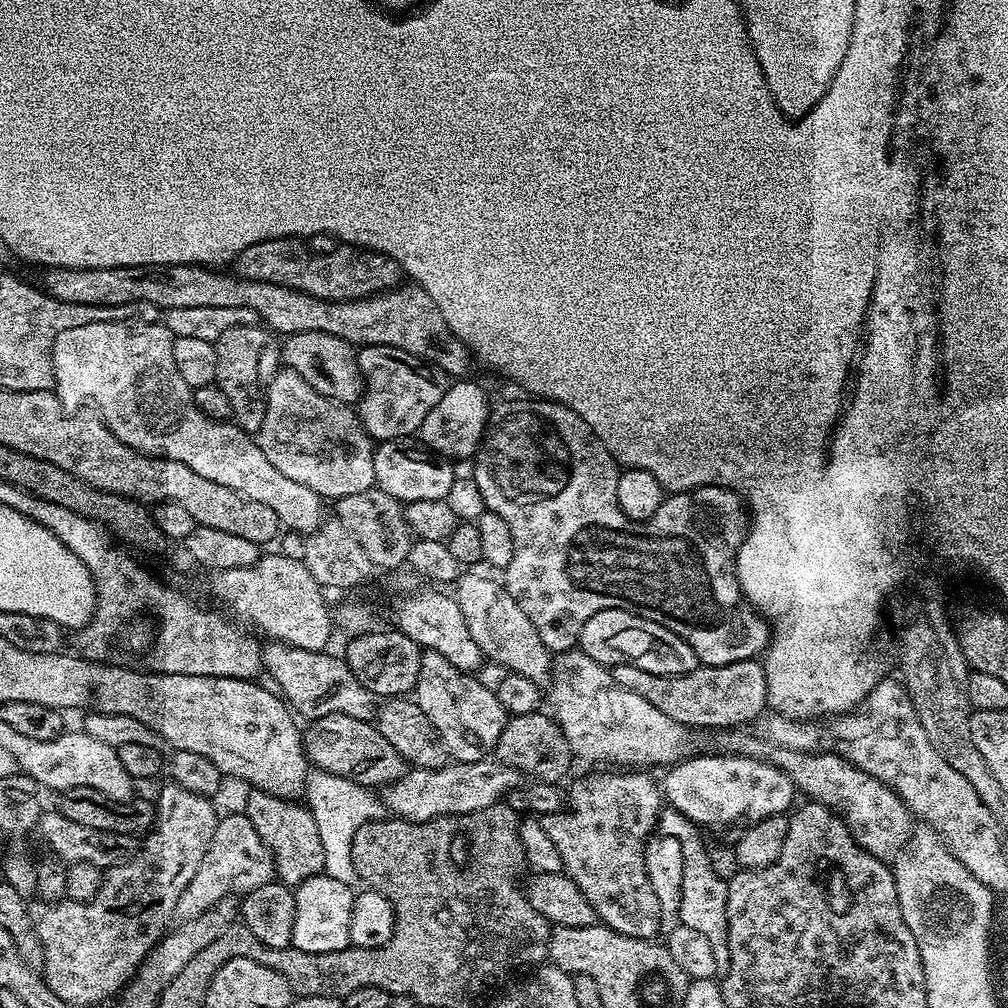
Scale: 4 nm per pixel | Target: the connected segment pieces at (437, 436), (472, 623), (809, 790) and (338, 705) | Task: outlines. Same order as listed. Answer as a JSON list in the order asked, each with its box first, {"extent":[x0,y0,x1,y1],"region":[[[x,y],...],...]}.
[{"extent":[418,378,490,462],"region":[[[460,378],[449,383],[446,394],[442,394],[438,406],[434,406],[430,414],[426,414],[418,436],[424,447],[432,449],[436,455],[452,462],[464,459],[467,461],[475,457],[489,419],[490,403],[488,404],[487,394],[472,381],[472,378]]]},{"extent":[454,570,553,686],"region":[[[480,570],[461,571],[454,585],[454,595],[458,602],[458,610],[462,610],[462,618],[466,618],[466,626],[470,626],[470,638],[478,642],[481,657],[501,664],[502,669],[528,678],[539,686],[547,685],[552,675],[553,657],[548,647],[538,638],[538,630],[534,630],[534,622],[526,618],[526,613],[518,607],[518,602],[510,598],[499,579],[491,580],[488,576],[476,572]]]},{"extent":[725,730,914,849],"region":[[[732,730],[725,736],[727,751],[735,755],[764,760],[775,768],[783,770],[791,778],[793,787],[804,792],[815,803],[824,804],[840,813],[848,831],[856,843],[871,849],[872,844],[907,844],[914,831],[914,817],[904,804],[904,800],[892,788],[878,782],[872,775],[855,767],[836,753],[810,753],[793,748],[779,747],[761,735],[746,734],[744,730]]]},{"extent":[260,640,378,722],"region":[[[277,640],[265,643],[260,649],[260,663],[263,671],[273,680],[275,691],[297,717],[311,722],[326,714],[346,714],[350,718],[371,721],[378,707],[373,696],[350,670],[350,666],[339,655],[331,656],[331,651],[315,652],[291,648]]]}]

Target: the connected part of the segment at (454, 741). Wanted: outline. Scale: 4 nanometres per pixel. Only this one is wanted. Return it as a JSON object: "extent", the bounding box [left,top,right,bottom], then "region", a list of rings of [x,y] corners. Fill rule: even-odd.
{"extent":[414,650,509,764],"region":[[[427,650],[421,651],[418,682],[414,689],[416,705],[422,710],[422,714],[426,714],[426,718],[430,718],[434,730],[438,730],[449,757],[462,764],[478,762],[489,754],[495,753],[496,743],[509,717],[509,712],[503,708],[495,691],[491,687],[488,689],[478,677],[479,675],[471,672],[458,670],[458,666],[454,666],[454,662],[450,662],[450,658],[442,658],[442,654]]]}

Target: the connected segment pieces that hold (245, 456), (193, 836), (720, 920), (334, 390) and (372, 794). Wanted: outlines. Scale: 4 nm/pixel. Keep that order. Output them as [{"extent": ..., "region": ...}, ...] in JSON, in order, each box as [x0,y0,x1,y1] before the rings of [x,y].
[{"extent":[52,320,325,534],"region":[[[111,320],[62,330],[52,351],[56,384],[72,384],[74,395],[93,400],[96,403],[95,415],[103,420],[117,438],[136,452],[182,462],[182,466],[190,466],[194,474],[202,474],[202,478],[210,478],[210,482],[218,482],[218,486],[230,486],[230,490],[238,490],[238,494],[246,494],[246,498],[255,498],[257,502],[270,506],[270,510],[278,514],[281,525],[289,532],[307,534],[314,531],[325,515],[324,508],[320,505],[323,504],[321,496],[310,490],[310,486],[302,486],[302,482],[286,478],[286,474],[282,474],[282,470],[278,470],[266,459],[266,454],[262,454],[255,439],[243,432],[235,422],[208,420],[206,414],[198,410],[192,397],[194,389],[182,382],[178,366],[174,366],[173,339],[172,331],[162,322],[137,324]]]},{"extent":[31,784,218,1006],"region":[[[165,784],[165,788],[154,796],[152,826],[137,847],[135,856],[131,856],[125,864],[104,872],[104,881],[98,894],[94,894],[86,902],[65,898],[54,904],[36,902],[36,905],[31,905],[32,923],[36,925],[36,933],[44,951],[44,983],[50,986],[50,990],[54,990],[54,994],[58,994],[58,998],[62,998],[62,1002],[70,1006],[96,1004],[107,996],[115,997],[136,975],[136,969],[140,967],[149,950],[169,927],[168,919],[173,919],[182,890],[190,886],[194,870],[198,870],[202,858],[206,858],[206,850],[210,846],[210,838],[214,838],[218,819],[213,801],[177,784]]]},{"extent":[658,807,730,974],"region":[[[665,807],[658,821],[661,836],[675,838],[682,846],[682,902],[678,913],[679,923],[698,930],[705,936],[714,953],[714,966],[717,973],[723,974],[730,966],[730,946],[728,945],[728,923],[726,922],[726,894],[728,881],[718,878],[718,873],[710,866],[704,845],[705,833],[686,814]]]},{"extent":[282,332,364,406],"region":[[[293,332],[282,344],[282,360],[311,388],[327,400],[352,406],[364,395],[364,375],[358,366],[357,349],[342,338],[325,332]]]},{"extent":[306,770,389,885],"region":[[[319,770],[309,771],[306,777],[306,805],[312,812],[314,822],[318,822],[318,834],[322,837],[324,851],[324,872],[338,882],[355,885],[358,877],[352,861],[354,834],[363,824],[385,819],[389,815],[388,807],[375,791],[352,780]]]}]

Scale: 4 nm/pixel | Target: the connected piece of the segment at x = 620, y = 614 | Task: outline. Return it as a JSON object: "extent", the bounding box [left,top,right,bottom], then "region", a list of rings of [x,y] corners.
{"extent":[578,608,698,676],"region":[[[617,608],[602,610],[598,614],[594,614],[594,618],[590,618],[590,622],[586,622],[578,641],[578,648],[590,658],[594,658],[594,662],[605,666],[629,664],[638,666],[638,670],[650,670],[650,674],[662,674],[663,676],[681,676],[698,666],[694,650],[690,650],[690,646],[682,638],[678,638],[678,634],[674,634],[646,618],[635,616],[632,612]]]}

